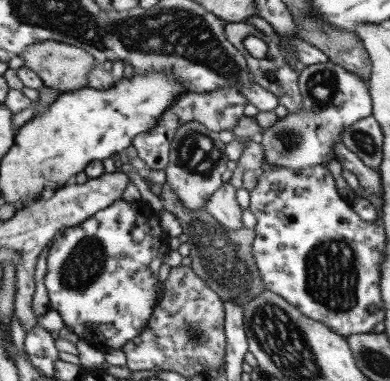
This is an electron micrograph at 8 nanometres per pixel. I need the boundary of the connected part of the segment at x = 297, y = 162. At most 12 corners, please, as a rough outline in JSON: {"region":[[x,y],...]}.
{"region":[[333,62],[298,72],[303,106],[257,140],[265,169],[335,159],[371,116],[366,82]]}

